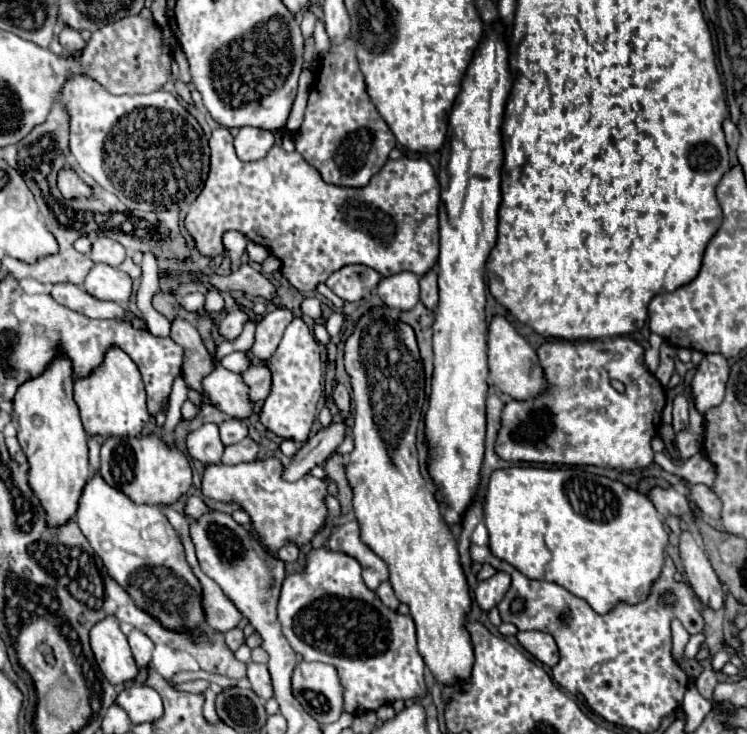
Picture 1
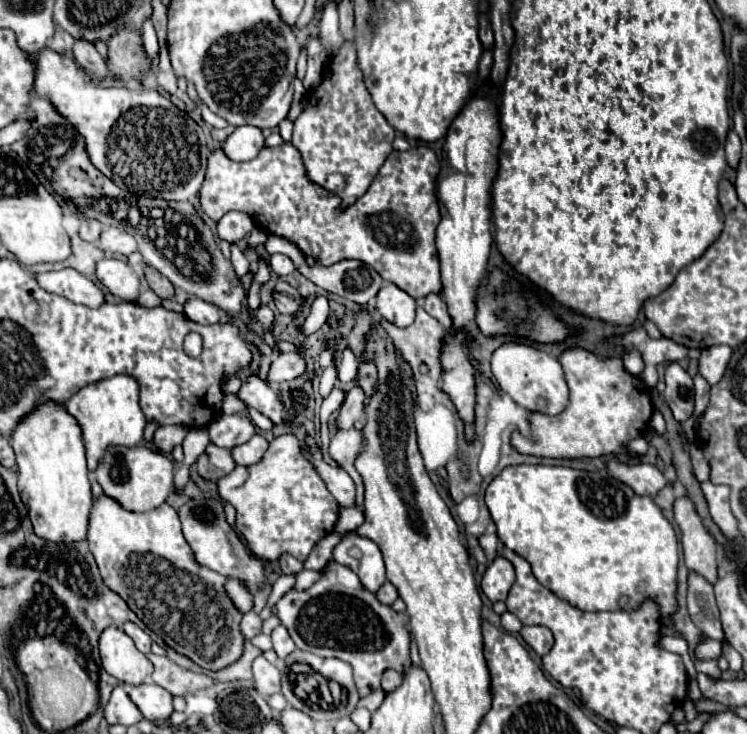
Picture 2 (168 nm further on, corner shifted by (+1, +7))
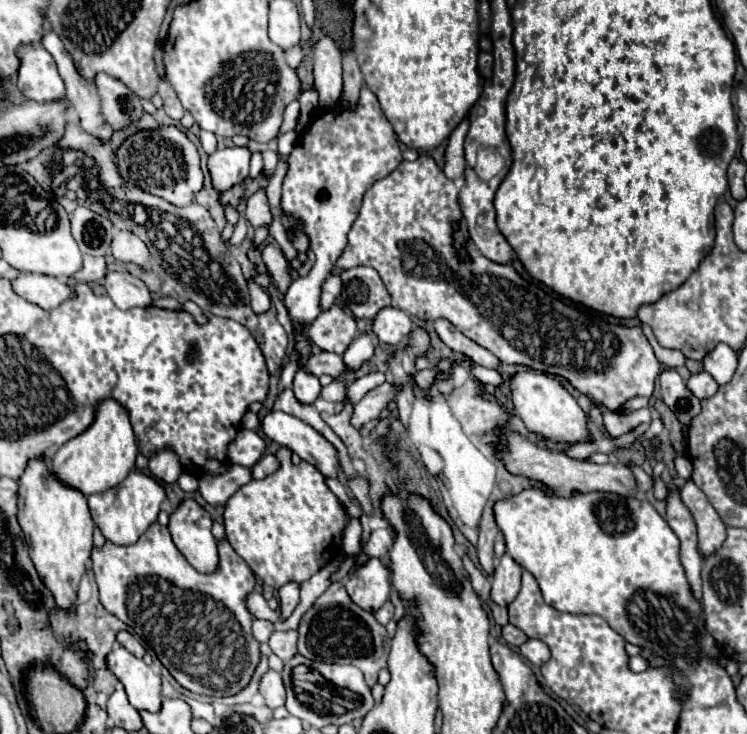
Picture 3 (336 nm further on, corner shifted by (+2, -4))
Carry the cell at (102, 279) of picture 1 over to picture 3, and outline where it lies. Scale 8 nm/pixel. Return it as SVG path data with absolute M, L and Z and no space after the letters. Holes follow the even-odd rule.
M108 272L104 288L120 310L130 310L136 306L146 308L152 304L152 294L146 284L130 272Z

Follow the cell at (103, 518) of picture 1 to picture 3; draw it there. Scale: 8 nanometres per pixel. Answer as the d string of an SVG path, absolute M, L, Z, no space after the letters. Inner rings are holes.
M154 522L138 538L138 542L130 546L120 546L110 540L106 540L100 548L94 546L92 570L100 588L102 606L128 624L130 630L156 652L158 660L168 668L180 686L208 696L232 696L250 682L250 676L260 660L260 644L250 632L252 616L244 606L244 596L254 590L256 582L252 570L232 550L227 540L218 542L218 554L218 570L214 574L198 574L172 542L170 530Z

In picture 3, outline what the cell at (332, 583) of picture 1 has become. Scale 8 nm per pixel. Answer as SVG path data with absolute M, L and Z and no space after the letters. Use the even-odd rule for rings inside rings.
M334 582L302 616L298 624L298 652L314 662L352 664L362 670L366 684L374 686L378 672L388 666L390 636L372 612L362 610L350 600L342 582Z

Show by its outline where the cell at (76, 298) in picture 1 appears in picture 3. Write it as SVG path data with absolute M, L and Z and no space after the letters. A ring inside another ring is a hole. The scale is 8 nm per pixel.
M22 272L18 278L14 278L12 288L16 294L26 298L28 302L38 304L40 308L56 308L64 300L76 296L74 288L66 280L58 280L44 274L30 274L30 272Z

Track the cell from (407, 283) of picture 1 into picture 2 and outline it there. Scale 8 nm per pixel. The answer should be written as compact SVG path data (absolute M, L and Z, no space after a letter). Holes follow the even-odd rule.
M385 283L381 287L381 291L377 293L375 309L385 321L397 327L407 327L415 319L415 299L393 283Z

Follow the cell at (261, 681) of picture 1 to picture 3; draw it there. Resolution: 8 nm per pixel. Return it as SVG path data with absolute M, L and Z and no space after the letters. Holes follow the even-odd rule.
M268 670L260 680L260 694L266 700L266 706L278 708L284 706L284 684L282 676L274 670Z

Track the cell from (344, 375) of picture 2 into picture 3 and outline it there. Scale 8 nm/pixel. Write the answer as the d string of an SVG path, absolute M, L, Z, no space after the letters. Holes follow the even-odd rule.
M362 334L358 338L352 340L352 344L348 346L348 350L344 352L344 366L346 366L346 372L356 372L360 370L360 366L370 360L374 354L374 342L368 334Z

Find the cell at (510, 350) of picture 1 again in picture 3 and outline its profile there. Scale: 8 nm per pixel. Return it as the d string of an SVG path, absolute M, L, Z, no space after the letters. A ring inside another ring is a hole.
M538 370L516 372L510 378L510 392L514 402L514 414L520 416L530 432L536 432L556 442L582 442L588 438L588 418L576 404L572 394L550 374Z

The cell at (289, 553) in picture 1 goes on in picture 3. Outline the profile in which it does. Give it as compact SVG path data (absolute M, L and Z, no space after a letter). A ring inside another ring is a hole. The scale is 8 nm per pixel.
M286 582L278 590L278 598L280 598L280 614L282 614L282 620L284 620L292 614L292 610L296 608L296 604L300 600L300 586L296 582Z

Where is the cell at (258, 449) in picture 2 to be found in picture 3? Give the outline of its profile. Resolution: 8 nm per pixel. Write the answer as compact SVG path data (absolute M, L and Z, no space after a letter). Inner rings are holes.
M264 454L264 456L250 468L250 472L252 472L252 478L260 480L260 478L276 472L276 468L278 468L276 456L274 456L274 454Z

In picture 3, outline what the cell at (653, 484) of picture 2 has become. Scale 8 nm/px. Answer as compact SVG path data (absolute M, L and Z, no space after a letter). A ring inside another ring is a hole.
M504 432L502 434L508 452L500 454L506 468L512 474L524 474L530 476L542 484L546 484L548 488L552 488L558 496L568 496L568 492L592 492L592 490L600 490L600 492L614 492L620 496L634 496L638 492L636 488L636 478L630 470L630 466L622 466L622 464L594 464L588 460L574 460L568 458L566 454L560 452L548 452L542 446L536 446L534 442L522 438L518 432Z

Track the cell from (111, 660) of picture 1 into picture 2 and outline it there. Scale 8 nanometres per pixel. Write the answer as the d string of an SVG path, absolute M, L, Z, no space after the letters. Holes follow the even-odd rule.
M109 627L99 639L103 669L127 685L141 685L153 673L153 663L135 647L123 629Z

